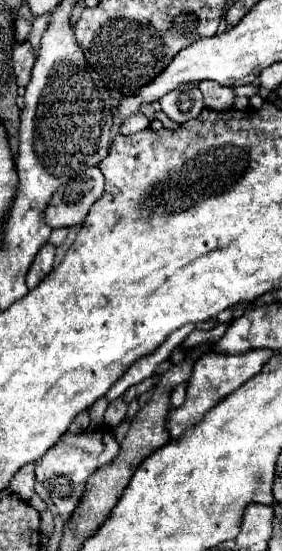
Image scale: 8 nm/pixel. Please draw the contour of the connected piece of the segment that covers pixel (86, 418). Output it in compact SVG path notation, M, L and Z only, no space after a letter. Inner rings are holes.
M82 412L80 416L76 416L76 418L74 418L74 422L70 424L68 432L80 434L80 432L84 432L88 426L90 426L90 414L88 414L88 412Z

